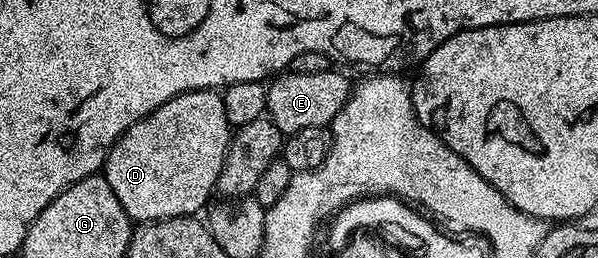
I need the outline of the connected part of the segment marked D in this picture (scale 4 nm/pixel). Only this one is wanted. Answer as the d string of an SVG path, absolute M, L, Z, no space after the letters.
M192 90L167 100L167 104L155 108L155 112L131 124L131 128L127 128L127 132L123 132L120 140L109 149L103 176L134 223L193 216L209 197L214 197L219 172L223 172L223 160L229 151L230 137L231 127L227 112L223 112L221 94L217 90Z

